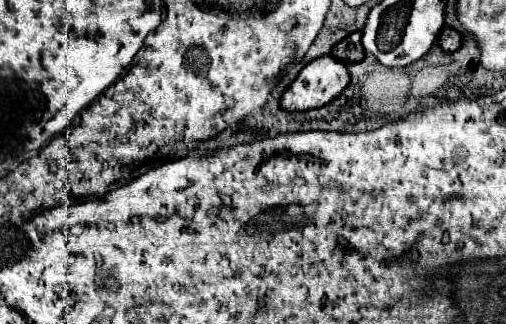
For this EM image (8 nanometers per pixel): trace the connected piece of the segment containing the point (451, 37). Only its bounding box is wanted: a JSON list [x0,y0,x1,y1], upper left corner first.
[438,26,462,52]

